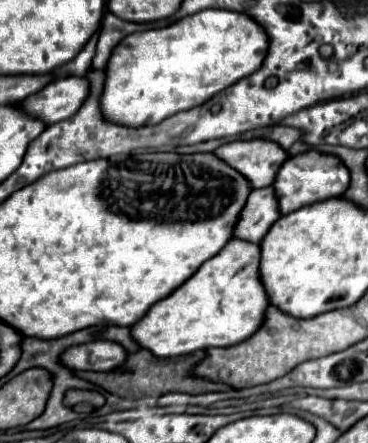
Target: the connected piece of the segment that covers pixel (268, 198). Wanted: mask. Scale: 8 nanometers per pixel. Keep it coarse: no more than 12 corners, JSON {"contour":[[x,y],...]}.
{"contour":[[273,186],[253,190],[235,238],[261,242],[281,216]]}

